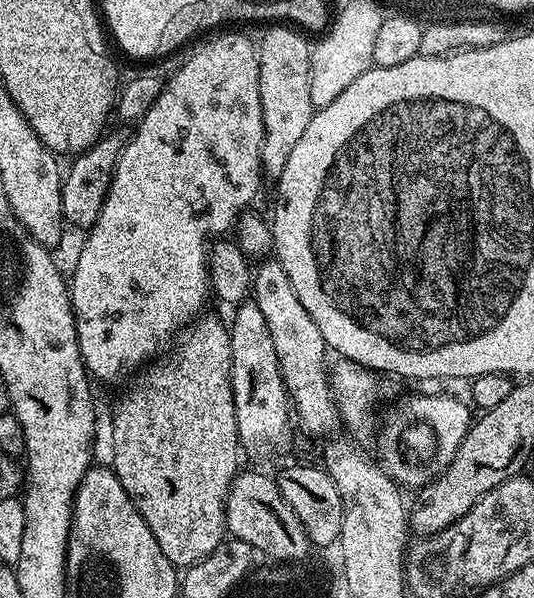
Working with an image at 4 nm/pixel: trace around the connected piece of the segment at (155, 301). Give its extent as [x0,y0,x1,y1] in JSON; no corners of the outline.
[68,31,264,382]

